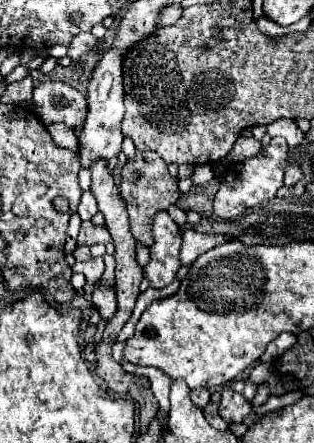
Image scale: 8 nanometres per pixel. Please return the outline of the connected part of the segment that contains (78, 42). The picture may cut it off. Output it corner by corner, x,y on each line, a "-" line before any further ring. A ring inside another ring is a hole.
90,32
74,36
72,42
70,42
70,46
68,46
68,56
70,56
72,60
78,60
78,58
80,58
86,50
90,50
96,42
98,42
98,40
96,40

